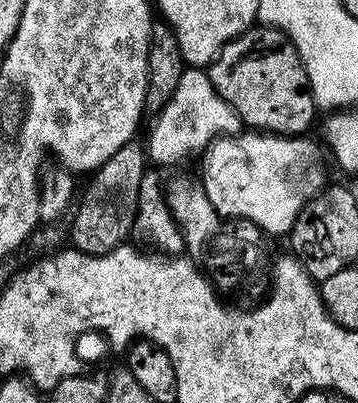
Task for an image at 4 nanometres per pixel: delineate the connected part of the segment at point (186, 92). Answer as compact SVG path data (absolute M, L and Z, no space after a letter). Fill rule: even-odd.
M188 67L181 74L181 82L177 82L173 98L169 98L152 124L155 125L151 128L151 137L145 140L145 151L159 166L167 160L167 156L179 156L179 152L187 152L187 148L206 149L212 140L224 134L238 133L241 128L238 114L219 97L210 75L193 67ZM175 148L179 148L179 152L175 152Z

